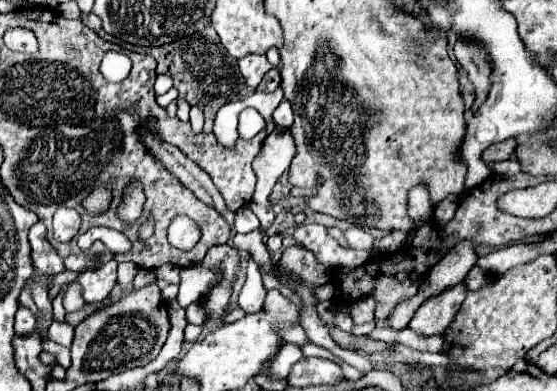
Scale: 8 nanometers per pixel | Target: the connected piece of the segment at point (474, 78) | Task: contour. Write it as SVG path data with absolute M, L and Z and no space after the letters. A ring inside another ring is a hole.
M457 39L454 43L454 55L460 67L468 73L468 79L474 83L476 99L472 105L472 113L476 113L490 91L490 65L484 61L484 53L480 53L480 47L475 43L466 43L464 39Z

